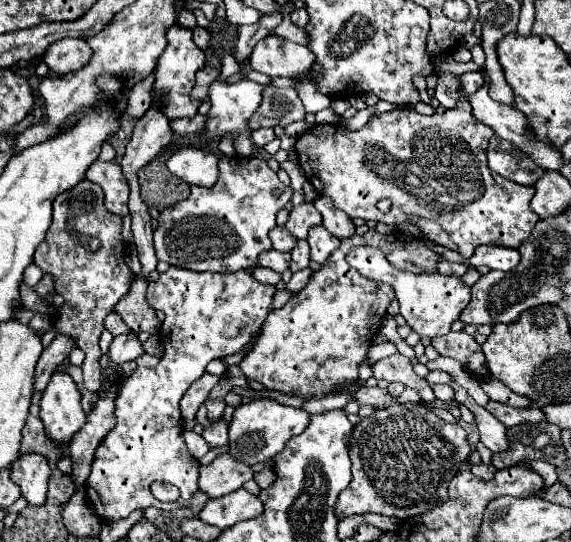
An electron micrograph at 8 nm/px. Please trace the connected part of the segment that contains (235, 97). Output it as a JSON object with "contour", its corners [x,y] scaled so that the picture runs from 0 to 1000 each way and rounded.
{"contour":[[[380,146],[370,161],[366,161],[366,183],[370,183],[370,201],[363,208],[363,227],[359,227],[359,242],[345,249],[345,256],[352,264],[366,264],[366,260],[380,260],[394,249],[408,253],[408,271],[415,279],[415,286],[422,290],[440,290],[443,286],[443,260],[440,260],[440,234],[436,234],[436,220],[447,208],[450,194],[457,190],[457,164],[461,157],[426,146],[419,153],[398,157],[387,146]]]}

